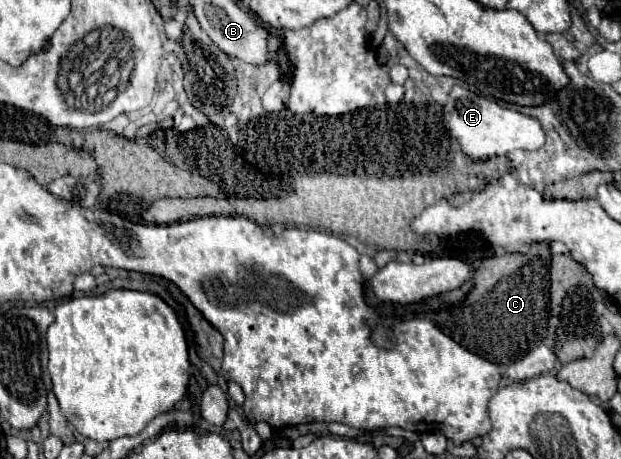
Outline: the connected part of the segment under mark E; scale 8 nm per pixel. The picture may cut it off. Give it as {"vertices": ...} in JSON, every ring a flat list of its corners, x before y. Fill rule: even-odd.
{"vertices":[[454,86,448,94,448,102,444,104,444,122,458,140,462,152,474,162,486,162,492,156,512,154,514,150,538,150,546,138,538,120,528,118,516,110,502,108,496,102,476,96,474,92,460,86]]}

